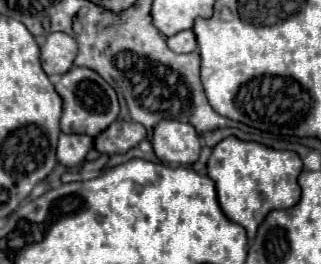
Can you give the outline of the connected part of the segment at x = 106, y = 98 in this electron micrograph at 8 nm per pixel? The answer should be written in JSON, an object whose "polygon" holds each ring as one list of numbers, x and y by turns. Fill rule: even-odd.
{"polygon":[[72,67,68,73,60,75,56,91,62,97,62,119,60,127,64,133,86,133,96,137,102,133,118,115,118,97,116,91,92,69]]}

